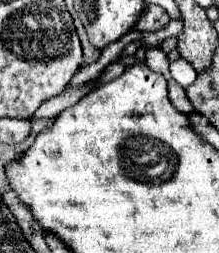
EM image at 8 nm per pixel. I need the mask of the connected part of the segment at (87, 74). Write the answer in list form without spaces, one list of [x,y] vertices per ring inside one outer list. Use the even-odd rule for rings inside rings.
[[[95,62],[95,64],[89,64],[89,66],[81,66],[79,72],[71,78],[69,86],[81,86],[81,84],[85,84],[85,82],[91,82],[91,80],[95,80],[101,72],[103,72],[103,68],[99,70],[97,62]]]

